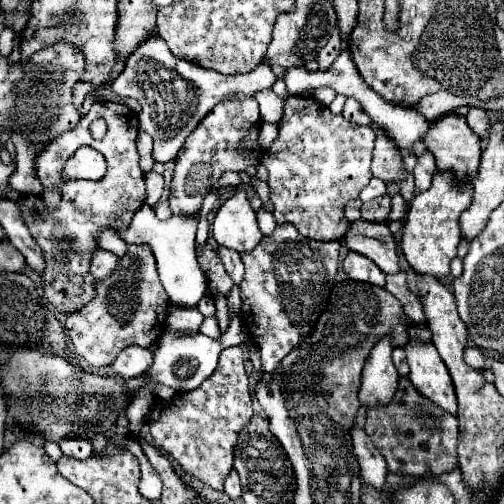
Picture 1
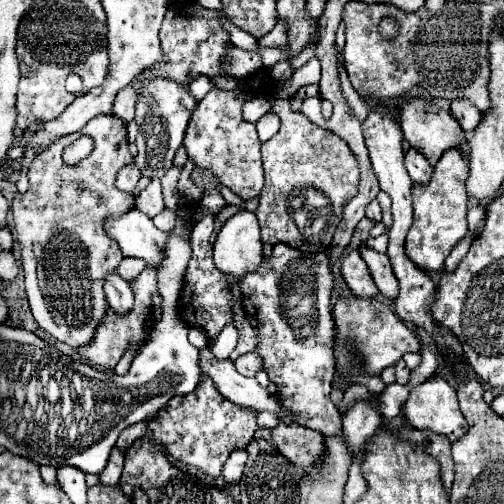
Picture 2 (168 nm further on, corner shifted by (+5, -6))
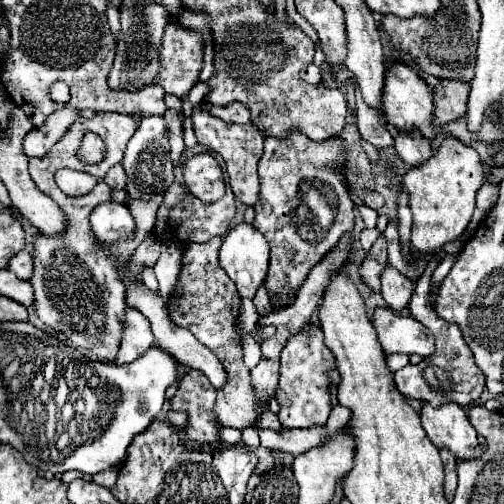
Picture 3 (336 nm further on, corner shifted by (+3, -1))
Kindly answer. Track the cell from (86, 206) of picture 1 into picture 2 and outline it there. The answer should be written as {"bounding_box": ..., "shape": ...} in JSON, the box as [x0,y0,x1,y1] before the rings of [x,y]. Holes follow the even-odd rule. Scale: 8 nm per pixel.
{"bounding_box":[11,114,134,348],"shape":[[[100,114],[92,118],[80,132],[60,138],[56,144],[52,144],[50,148],[40,152],[40,156],[36,156],[36,160],[28,170],[30,188],[28,192],[17,193],[11,206],[14,228],[18,234],[20,252],[22,252],[26,294],[28,294],[34,320],[50,336],[54,336],[56,340],[72,348],[82,348],[92,342],[100,320],[108,314],[108,308],[110,308],[104,294],[104,278],[118,270],[124,256],[118,244],[108,240],[102,228],[102,222],[112,214],[124,214],[134,208],[134,194],[122,192],[114,186],[114,178],[118,170],[126,164],[132,164],[132,154],[128,152],[128,140],[126,140],[126,124],[112,114]],[[78,136],[92,136],[94,150],[80,164],[66,166],[62,162],[62,150],[74,140],[78,140]]]}

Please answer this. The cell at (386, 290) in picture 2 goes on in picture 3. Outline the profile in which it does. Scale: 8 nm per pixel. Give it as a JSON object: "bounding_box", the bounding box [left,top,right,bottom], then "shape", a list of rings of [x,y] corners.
{"bounding_box":[382,265,414,311],"shape":[[[386,265],[382,269],[382,297],[388,307],[400,311],[410,303],[412,291],[414,291],[414,281],[402,277],[398,269],[394,269],[392,265]]]}

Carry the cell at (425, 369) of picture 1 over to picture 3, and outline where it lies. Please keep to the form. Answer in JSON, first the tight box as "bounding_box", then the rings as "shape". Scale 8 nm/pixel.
{"bounding_box":[420,403,486,459],"shape":[[[422,403],[420,421],[436,447],[448,447],[460,459],[480,457],[486,449],[484,439],[470,425],[466,411],[456,403],[438,407]]]}

